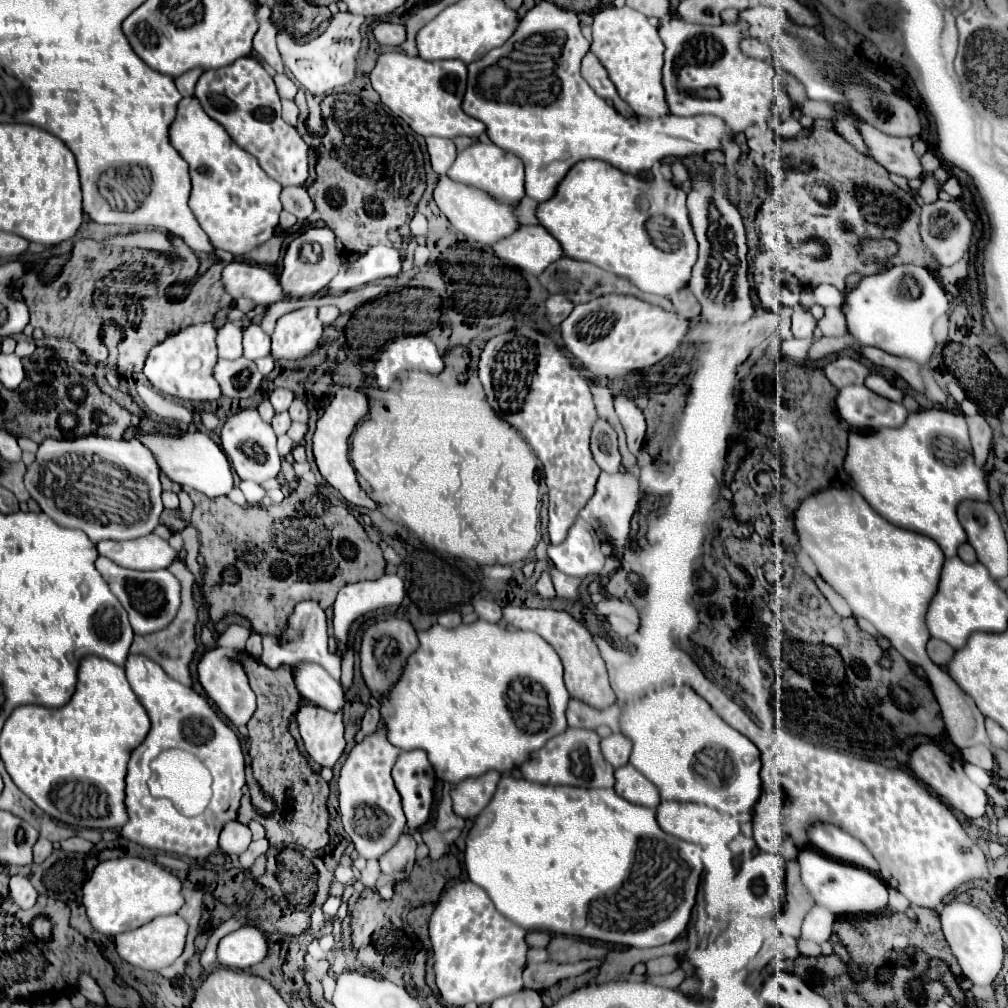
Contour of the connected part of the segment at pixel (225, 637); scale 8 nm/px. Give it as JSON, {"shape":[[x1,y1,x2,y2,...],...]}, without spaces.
{"shape":[[230,625,226,633,222,633,218,639,216,639,216,645,218,647,244,647,246,639,250,637,250,631,240,627,240,625]]}

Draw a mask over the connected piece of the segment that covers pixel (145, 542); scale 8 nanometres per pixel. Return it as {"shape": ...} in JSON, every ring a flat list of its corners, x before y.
{"shape":[[154,533,130,541,100,541,96,547,100,555,116,561,120,567,138,571,168,569,180,559,180,553,168,541]]}

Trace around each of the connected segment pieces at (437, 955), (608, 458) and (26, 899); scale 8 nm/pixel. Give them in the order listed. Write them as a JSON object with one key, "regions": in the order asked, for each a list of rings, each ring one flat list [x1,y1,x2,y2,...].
{"regions":[[[456,881,440,895,428,929,434,949,436,985,450,1007,462,1007,470,1001,490,1005,494,999,522,989,528,949,526,929,500,915,486,891,472,881]],[[598,419,596,425,592,427,592,441,590,449,594,455,594,461,598,467,606,473,618,473,622,467,622,457,618,451,618,439,616,431,610,427,608,421]],[[14,875,14,877,10,877,10,897,22,909,30,909,36,903,38,893,26,875]]]}

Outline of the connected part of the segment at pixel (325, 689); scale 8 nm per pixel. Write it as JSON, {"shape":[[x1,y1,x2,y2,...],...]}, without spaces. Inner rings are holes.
{"shape":[[314,663,298,665,294,677,296,689,314,705,320,705,332,713,342,713,346,705,346,695,340,681,332,679,326,669]]}

